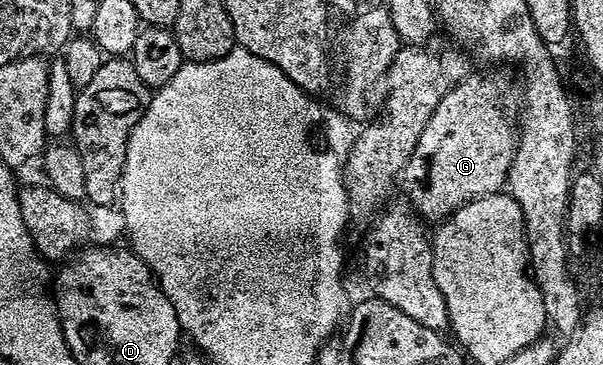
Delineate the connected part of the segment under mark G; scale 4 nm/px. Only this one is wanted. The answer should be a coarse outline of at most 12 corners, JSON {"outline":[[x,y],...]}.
{"outline":[[509,67],[440,100],[400,184],[425,221],[499,193],[521,142]]}

